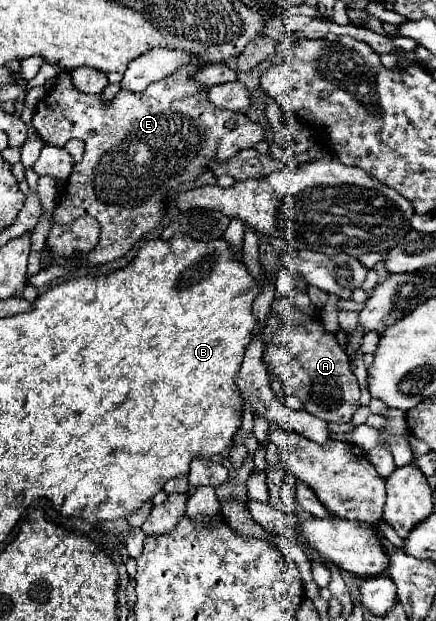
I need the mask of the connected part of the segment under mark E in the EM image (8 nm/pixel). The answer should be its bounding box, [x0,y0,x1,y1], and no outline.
[31,66,265,264]

